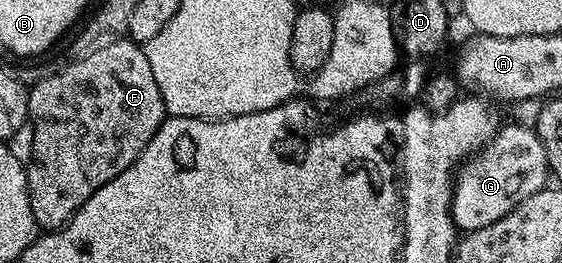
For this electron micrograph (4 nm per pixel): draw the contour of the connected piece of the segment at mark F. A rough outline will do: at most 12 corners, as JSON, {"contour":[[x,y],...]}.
{"contour":[[118,40],[32,83],[36,225],[65,227],[167,116]]}

